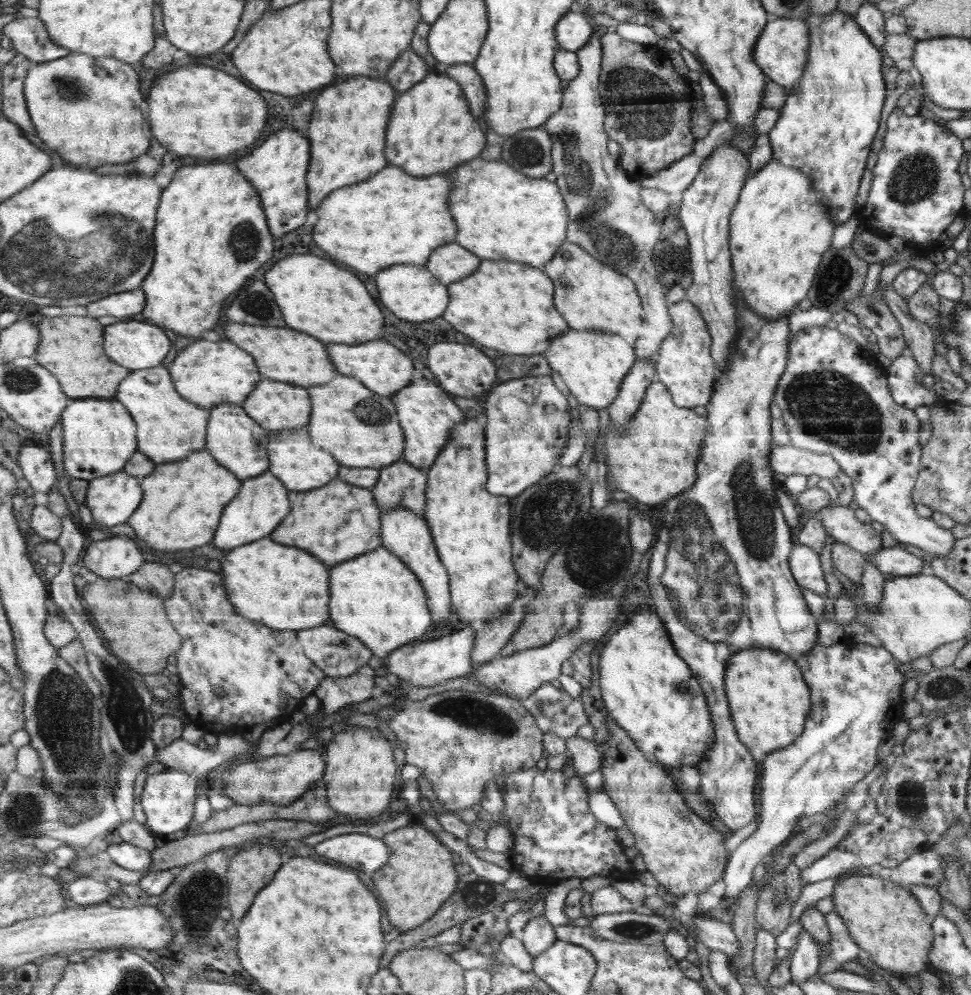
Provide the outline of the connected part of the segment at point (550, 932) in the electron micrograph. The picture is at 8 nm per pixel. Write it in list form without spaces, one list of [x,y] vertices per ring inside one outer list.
[[[538,916],[531,918],[522,930],[522,944],[526,952],[533,958],[543,955],[558,940],[555,935],[555,928],[546,921],[546,918]]]

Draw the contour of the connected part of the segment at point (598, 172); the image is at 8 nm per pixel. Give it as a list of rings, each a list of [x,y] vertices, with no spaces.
[[[595,31],[578,51],[578,59],[581,70],[564,90],[563,105],[542,125],[547,129],[552,146],[551,176],[556,179],[568,210],[566,240],[580,245],[596,260],[635,281],[647,316],[643,322],[644,334],[636,339],[634,349],[636,357],[655,361],[661,344],[674,327],[667,296],[651,259],[660,237],[662,219],[643,203],[640,182],[629,177],[606,148],[610,137],[606,133],[606,107],[599,92],[602,49]]]

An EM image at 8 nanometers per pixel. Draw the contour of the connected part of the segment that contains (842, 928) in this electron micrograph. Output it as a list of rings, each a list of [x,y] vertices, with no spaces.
[[[836,911],[825,915],[825,922],[830,931],[830,955],[819,963],[819,970],[824,972],[838,971],[843,964],[857,959],[859,946],[848,932],[847,924]]]

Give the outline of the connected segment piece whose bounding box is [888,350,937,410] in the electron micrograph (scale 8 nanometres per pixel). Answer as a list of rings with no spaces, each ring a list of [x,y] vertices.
[[[905,350],[888,366],[888,380],[892,380],[892,396],[896,396],[898,405],[914,410],[922,405],[934,404],[936,392],[919,384],[916,381],[918,377],[919,366],[910,350]]]

